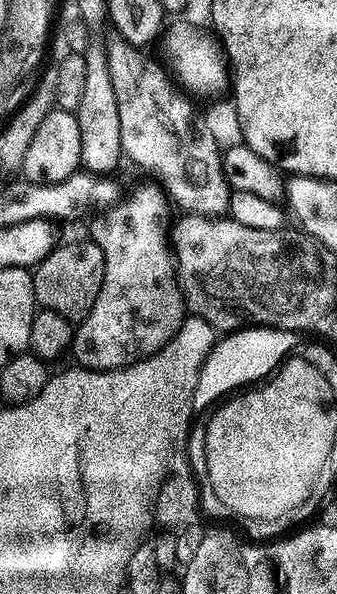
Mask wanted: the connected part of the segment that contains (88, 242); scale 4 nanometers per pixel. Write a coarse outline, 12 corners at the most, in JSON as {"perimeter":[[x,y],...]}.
{"perimeter":[[57,243],[32,272],[40,308],[73,322],[98,302],[104,255]]}

